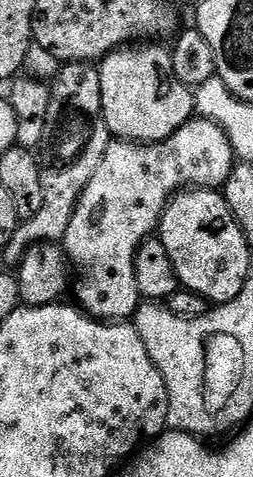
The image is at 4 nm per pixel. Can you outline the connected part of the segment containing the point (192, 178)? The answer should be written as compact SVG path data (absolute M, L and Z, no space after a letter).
M201 117L191 119L172 137L159 143L139 145L125 141L111 142L108 153L104 153L104 161L100 161L100 169L96 169L96 177L88 181L88 189L84 189L78 199L76 213L72 213L72 221L64 240L66 257L77 272L76 282L72 287L72 295L78 298L77 306L92 319L133 320L140 306L134 264L138 246L157 232L158 222L173 196L183 189L225 188L235 166L234 150L225 133L214 122Z

